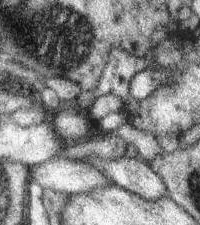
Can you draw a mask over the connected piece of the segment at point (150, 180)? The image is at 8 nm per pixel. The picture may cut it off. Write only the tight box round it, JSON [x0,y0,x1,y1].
[80,156,169,201]

